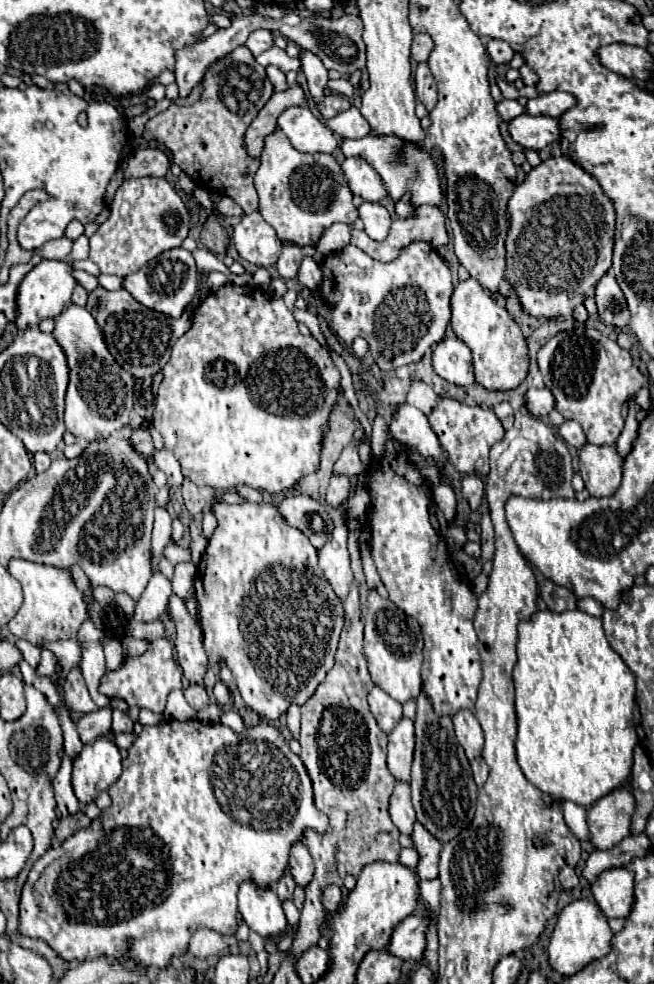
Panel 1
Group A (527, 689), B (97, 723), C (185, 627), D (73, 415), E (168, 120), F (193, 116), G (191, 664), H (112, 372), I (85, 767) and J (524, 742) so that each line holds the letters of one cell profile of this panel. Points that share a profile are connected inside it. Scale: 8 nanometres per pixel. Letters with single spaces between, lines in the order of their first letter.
A J
B
C G
D H
E F
I

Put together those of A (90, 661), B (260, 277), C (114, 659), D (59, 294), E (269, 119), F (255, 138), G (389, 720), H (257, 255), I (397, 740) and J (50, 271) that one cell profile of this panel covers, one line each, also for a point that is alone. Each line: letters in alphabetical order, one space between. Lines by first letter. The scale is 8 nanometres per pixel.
A
B
C
D J
E F
G
H
I

